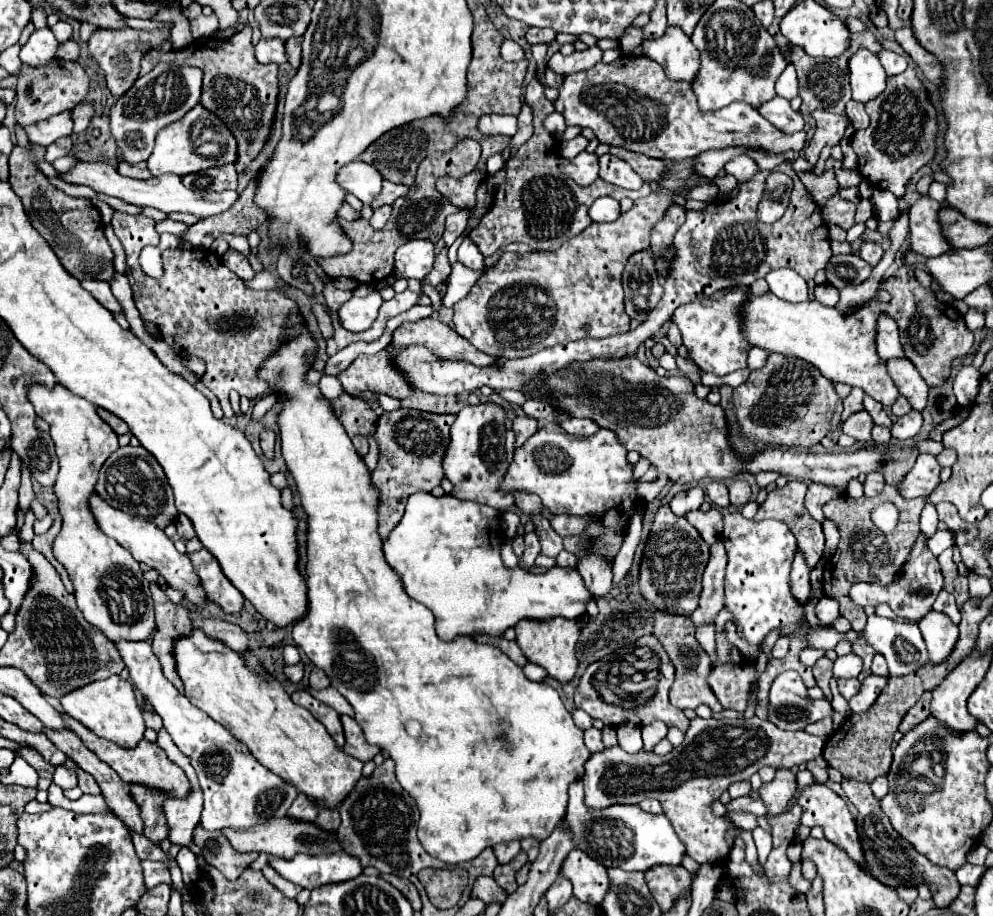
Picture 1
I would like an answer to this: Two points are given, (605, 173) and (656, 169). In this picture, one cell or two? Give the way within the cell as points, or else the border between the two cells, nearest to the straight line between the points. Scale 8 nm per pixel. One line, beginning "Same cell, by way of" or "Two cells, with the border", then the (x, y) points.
Two cells, with the border (609, 153), (621, 158), (624, 162), (628, 162), (645, 183)

